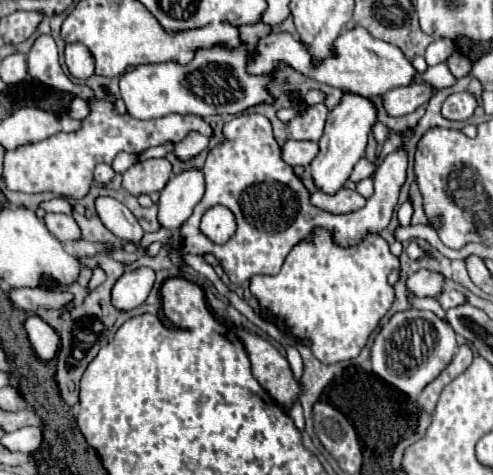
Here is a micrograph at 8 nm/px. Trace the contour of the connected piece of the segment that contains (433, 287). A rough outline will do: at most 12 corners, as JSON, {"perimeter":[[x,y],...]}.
{"perimeter":[[429,269],[409,273],[407,291],[437,297],[443,277]]}

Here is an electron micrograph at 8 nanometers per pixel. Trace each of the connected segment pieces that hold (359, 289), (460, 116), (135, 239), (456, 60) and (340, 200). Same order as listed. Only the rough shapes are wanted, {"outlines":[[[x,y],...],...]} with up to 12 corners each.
{"outlines":[[[329,231],[253,275],[259,307],[321,363],[355,359],[393,303],[379,235]],[[449,95],[441,113],[449,121],[465,121],[477,107],[475,97]],[[99,197],[99,219],[119,239],[139,247],[143,229],[123,203]],[[461,53],[447,59],[455,79],[469,75],[471,61]],[[353,189],[333,197],[311,193],[311,203],[333,215],[361,209],[365,199]]]}

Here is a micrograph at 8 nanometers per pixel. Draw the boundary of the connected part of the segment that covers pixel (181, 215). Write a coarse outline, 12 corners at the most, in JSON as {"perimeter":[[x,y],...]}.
{"perimeter":[[201,171],[175,175],[159,197],[159,223],[179,229],[203,199]]}

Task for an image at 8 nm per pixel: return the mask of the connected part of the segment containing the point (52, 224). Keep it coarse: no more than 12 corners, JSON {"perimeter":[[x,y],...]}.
{"perimeter":[[45,213],[45,227],[59,241],[81,237],[71,215]]}

